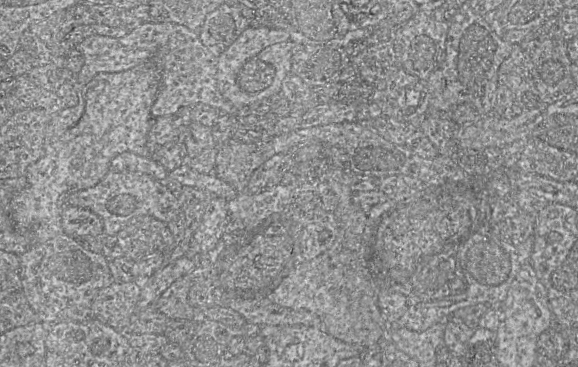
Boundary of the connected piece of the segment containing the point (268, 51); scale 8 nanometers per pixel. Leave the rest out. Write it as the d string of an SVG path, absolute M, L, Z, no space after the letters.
M292 41L276 43L266 47L256 56L275 68L275 76L270 86L256 93L254 102L281 92L283 80L291 73L294 46Z

